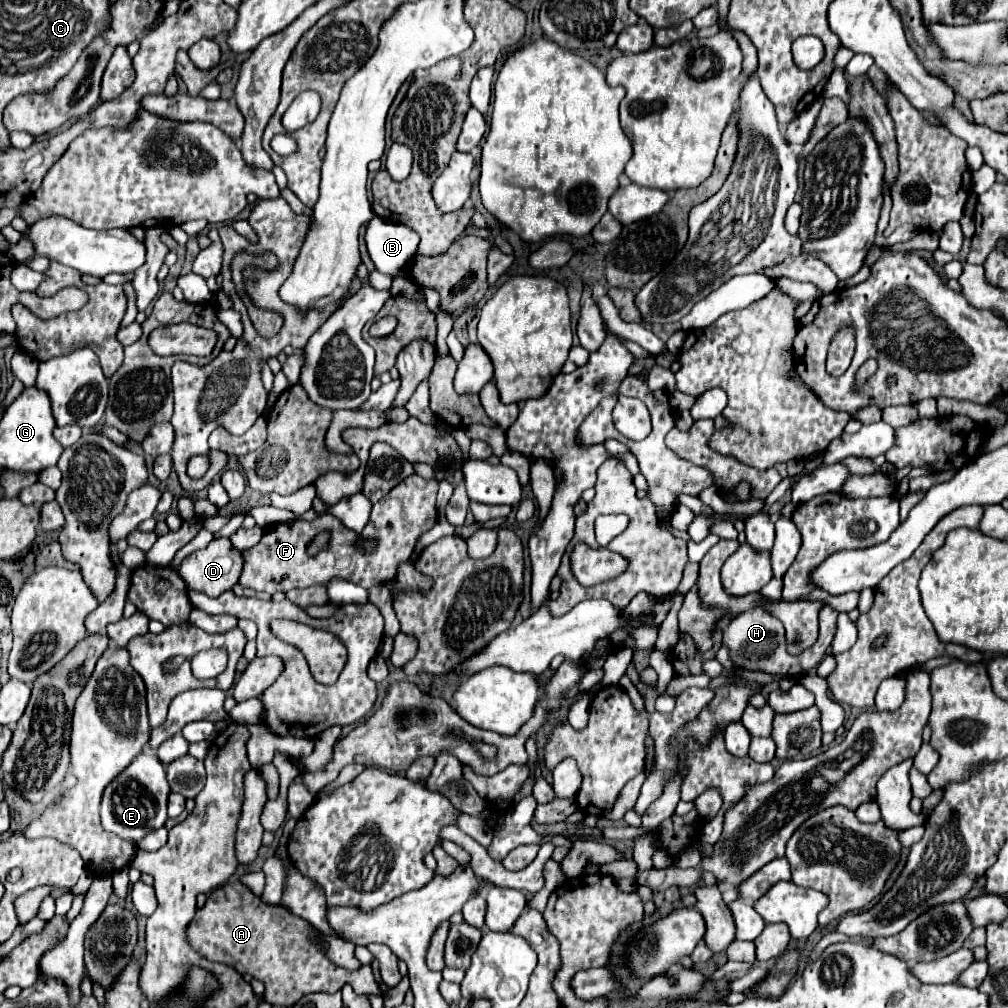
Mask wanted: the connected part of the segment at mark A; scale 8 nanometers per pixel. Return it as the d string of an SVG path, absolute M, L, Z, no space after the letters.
M226 881L214 889L188 929L192 947L204 953L204 957L232 965L238 973L250 973L262 981L266 987L264 1001L272 1007L292 1007L302 995L316 991L336 993L346 983L360 995L382 993L372 977L370 965L362 965L356 971L342 969L324 957L314 937L316 933L308 933L308 921L288 913L282 905L274 907L264 903L240 881Z

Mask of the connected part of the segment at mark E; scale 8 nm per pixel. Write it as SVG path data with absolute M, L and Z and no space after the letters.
M140 753L112 785L104 791L102 801L102 827L106 831L112 831L120 837L128 837L130 841L140 843L142 837L146 837L150 831L158 829L166 821L166 799L168 799L170 787L166 781L166 769L160 763L160 759L152 753Z

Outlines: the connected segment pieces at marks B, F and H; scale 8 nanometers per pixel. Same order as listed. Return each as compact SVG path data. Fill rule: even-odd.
M374 217L366 227L366 245L380 273L408 279L408 267L418 255L420 237L406 225Z
M416 473L406 477L386 497L382 497L380 503L373 505L368 525L362 533L346 529L340 523L340 519L332 517L330 513L324 513L314 521L298 519L280 523L266 531L256 547L244 551L244 571L240 575L240 585L256 591L266 591L270 595L278 591L286 593L294 587L328 585L332 577L348 579L356 585L362 585L364 589L370 589L372 585L384 585L396 577L398 563L406 561L412 555L418 537L434 527L438 517L436 493L436 479L424 479ZM324 529L334 529L328 549L320 551L316 557L308 557L306 545L314 539L314 535L318 535ZM360 537L376 539L374 553L362 553L362 549L358 547Z
M824 605L820 609L818 613L820 633L816 643L806 649L806 655L790 655L786 651L786 631L782 627L782 621L770 615L768 611L764 611L762 607L754 607L736 615L728 623L726 631L722 631L722 645L730 649L730 659L736 669L762 671L772 677L798 677L798 675L804 675L808 669L818 667L818 663L826 655L826 649L830 647L830 641L832 641L832 633L836 631L836 617L838 617L838 611L834 611L832 607Z

